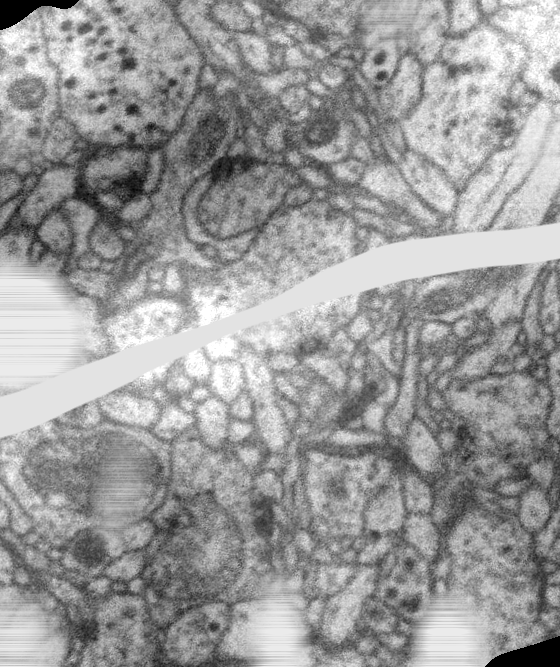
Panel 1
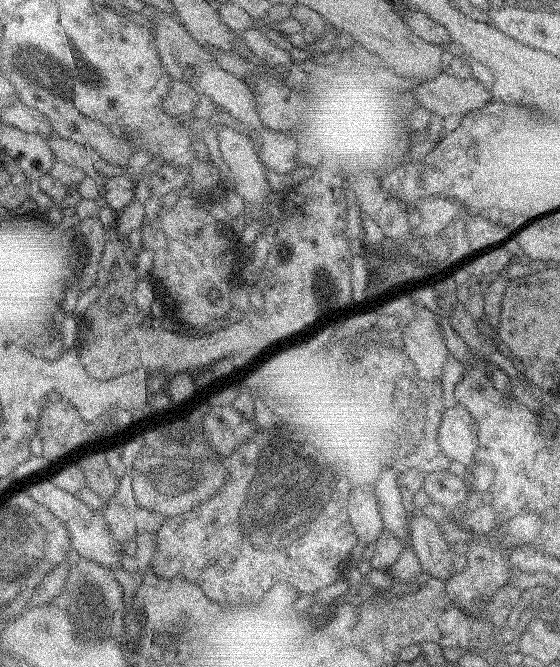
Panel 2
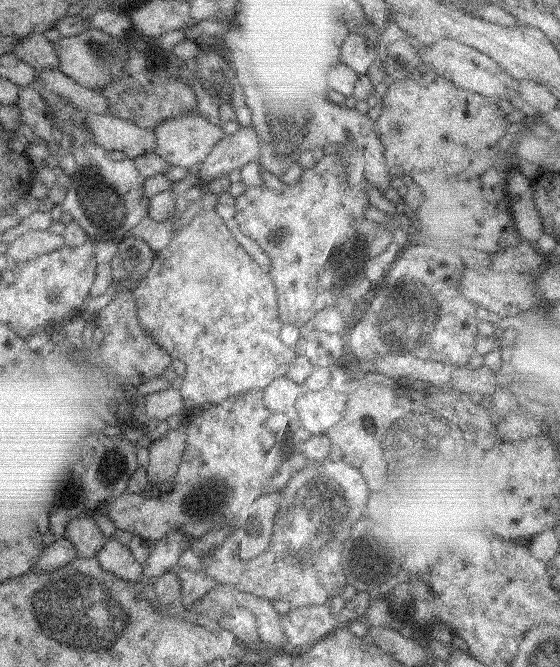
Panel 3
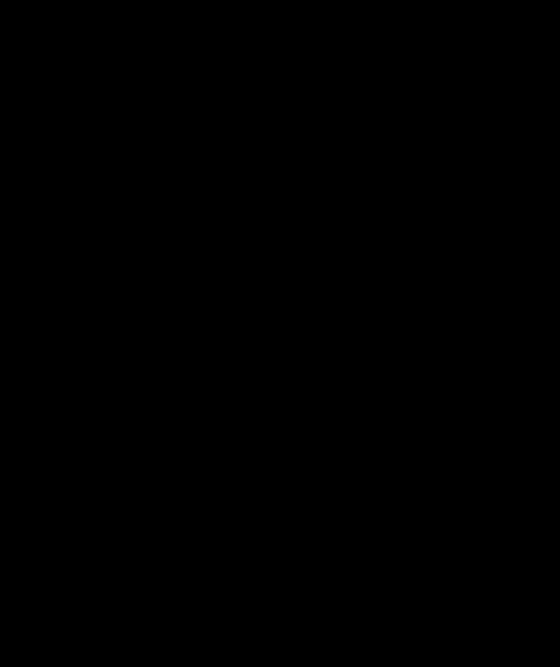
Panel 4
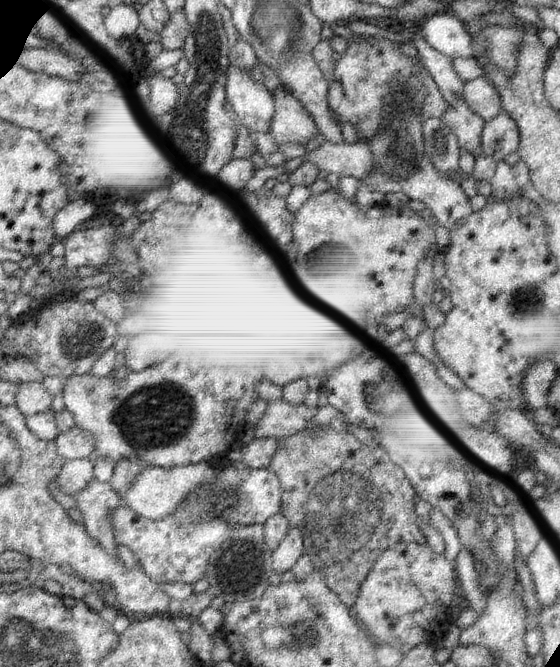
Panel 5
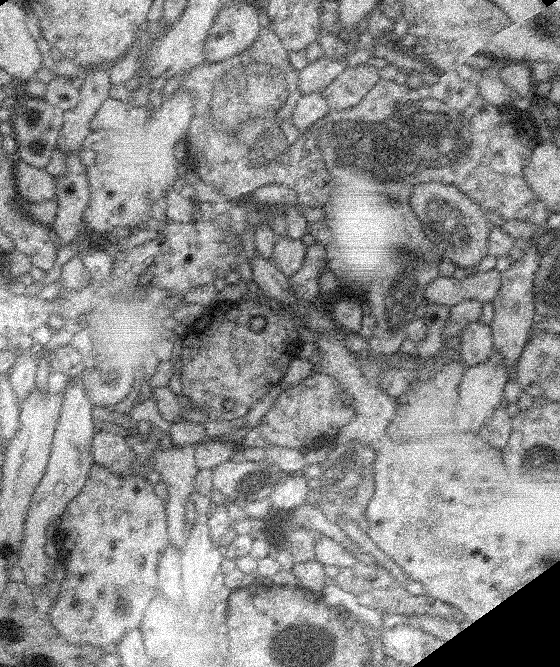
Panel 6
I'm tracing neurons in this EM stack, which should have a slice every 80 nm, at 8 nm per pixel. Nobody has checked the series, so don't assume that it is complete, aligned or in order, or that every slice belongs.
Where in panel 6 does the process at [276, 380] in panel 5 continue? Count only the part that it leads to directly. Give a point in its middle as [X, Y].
[289, 254]

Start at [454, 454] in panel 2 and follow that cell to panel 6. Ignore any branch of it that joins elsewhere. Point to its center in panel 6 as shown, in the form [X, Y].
[236, 27]

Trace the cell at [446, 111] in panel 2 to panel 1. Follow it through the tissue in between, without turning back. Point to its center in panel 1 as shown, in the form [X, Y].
[534, 509]

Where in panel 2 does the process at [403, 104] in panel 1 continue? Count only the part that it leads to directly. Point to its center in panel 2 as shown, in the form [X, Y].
[18, 115]

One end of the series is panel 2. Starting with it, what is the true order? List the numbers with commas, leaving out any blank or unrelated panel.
2, 6, 1, 3, 5

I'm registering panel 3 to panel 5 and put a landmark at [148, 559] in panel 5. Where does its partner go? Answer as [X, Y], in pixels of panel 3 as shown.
[287, 590]

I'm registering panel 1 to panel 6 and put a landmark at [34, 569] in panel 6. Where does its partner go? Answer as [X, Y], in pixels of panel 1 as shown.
[540, 106]

